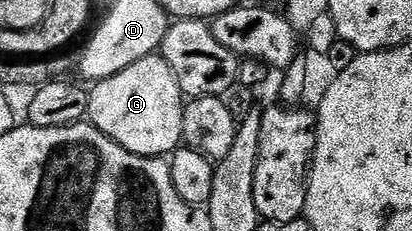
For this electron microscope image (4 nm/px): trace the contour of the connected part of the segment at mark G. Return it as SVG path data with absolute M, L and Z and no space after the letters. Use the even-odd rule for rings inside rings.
M154 53L143 57L143 61L135 61L135 65L127 65L119 73L102 79L92 84L89 91L88 122L100 129L109 139L114 139L119 146L136 155L150 157L165 157L182 146L181 134L183 133L183 113L186 100L181 94L181 86L171 73L171 65Z

